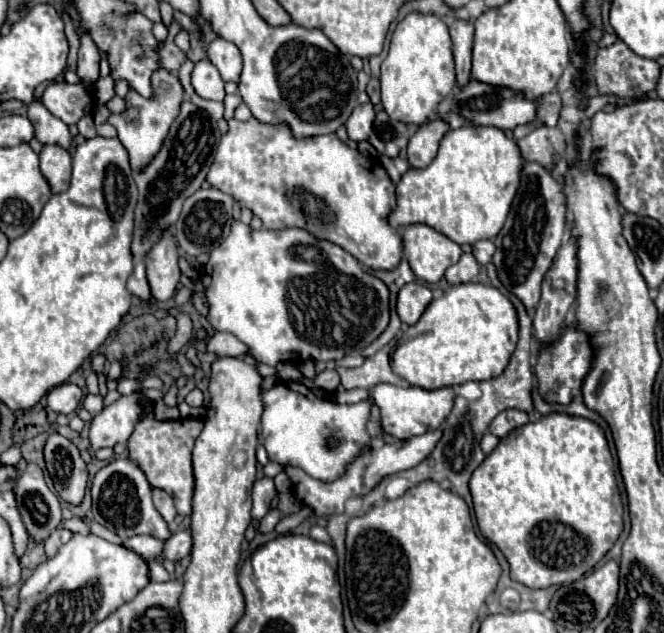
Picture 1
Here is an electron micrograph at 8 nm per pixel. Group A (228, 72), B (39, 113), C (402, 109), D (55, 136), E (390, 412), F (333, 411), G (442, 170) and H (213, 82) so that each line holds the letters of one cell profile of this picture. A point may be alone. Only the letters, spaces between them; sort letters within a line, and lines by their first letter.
A
B D
C
E
F
G
H

